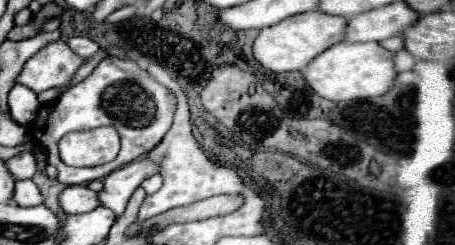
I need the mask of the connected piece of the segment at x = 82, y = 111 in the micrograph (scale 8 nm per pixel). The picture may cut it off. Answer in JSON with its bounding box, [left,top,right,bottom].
[31,57,175,185]

